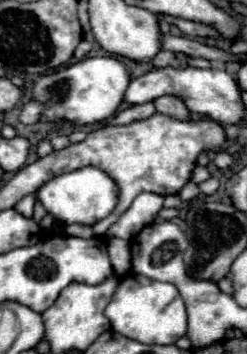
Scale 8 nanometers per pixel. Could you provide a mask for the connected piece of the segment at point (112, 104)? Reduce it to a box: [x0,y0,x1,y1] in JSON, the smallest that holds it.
[32,57,130,125]

